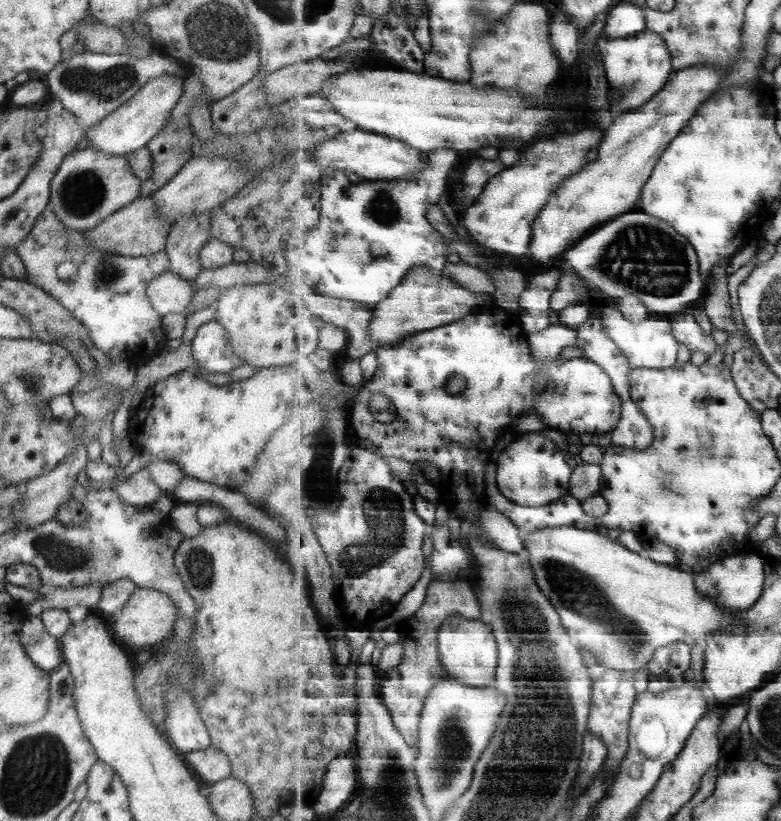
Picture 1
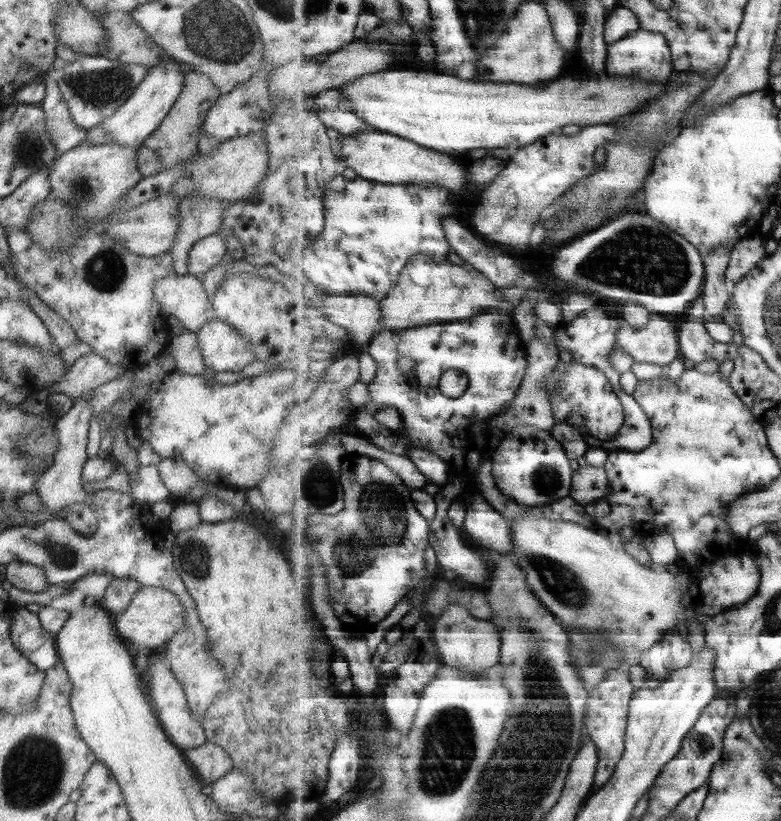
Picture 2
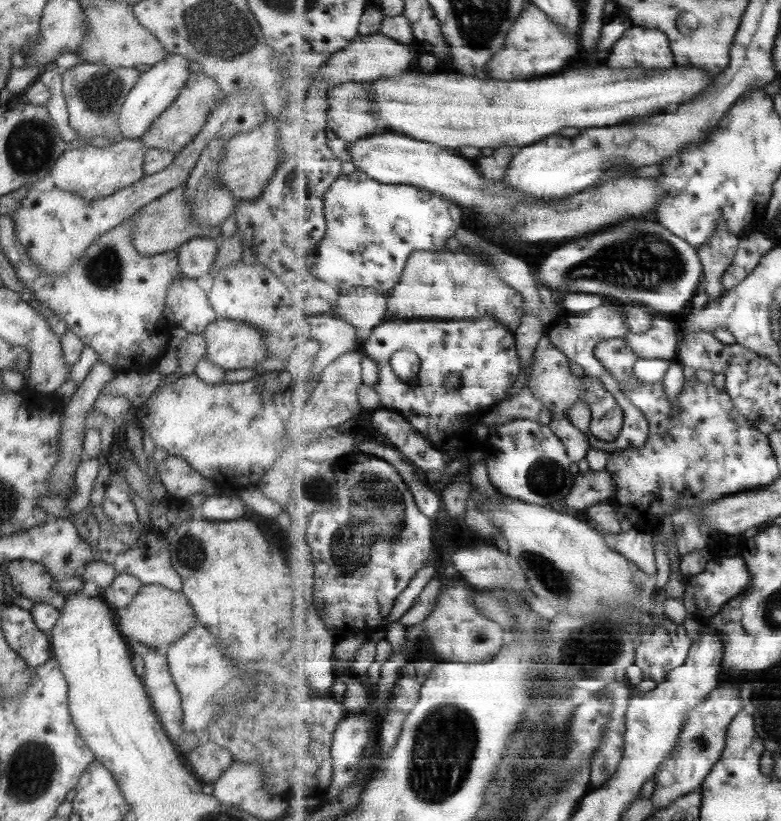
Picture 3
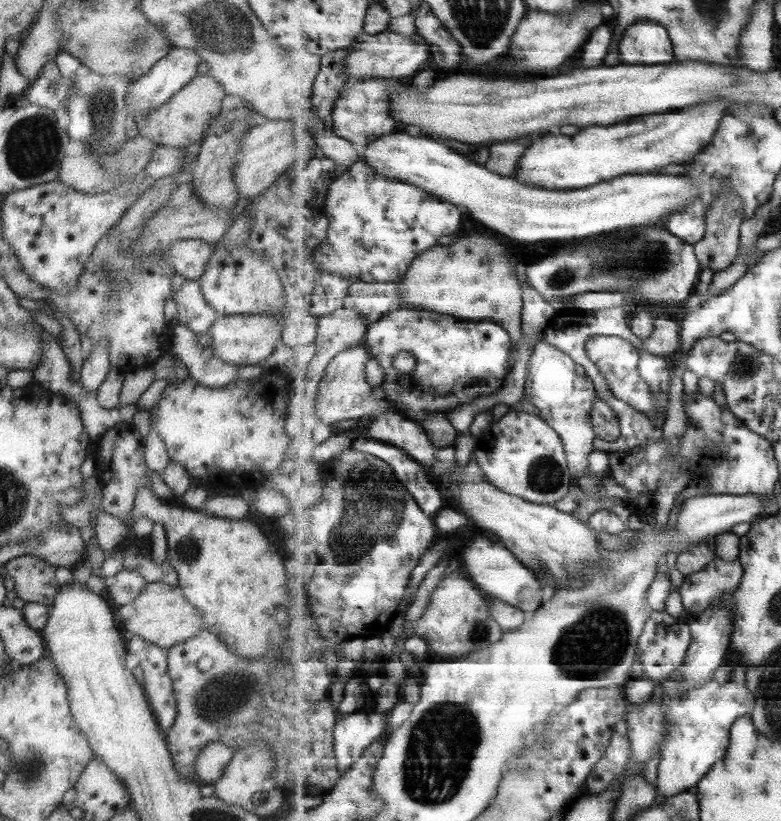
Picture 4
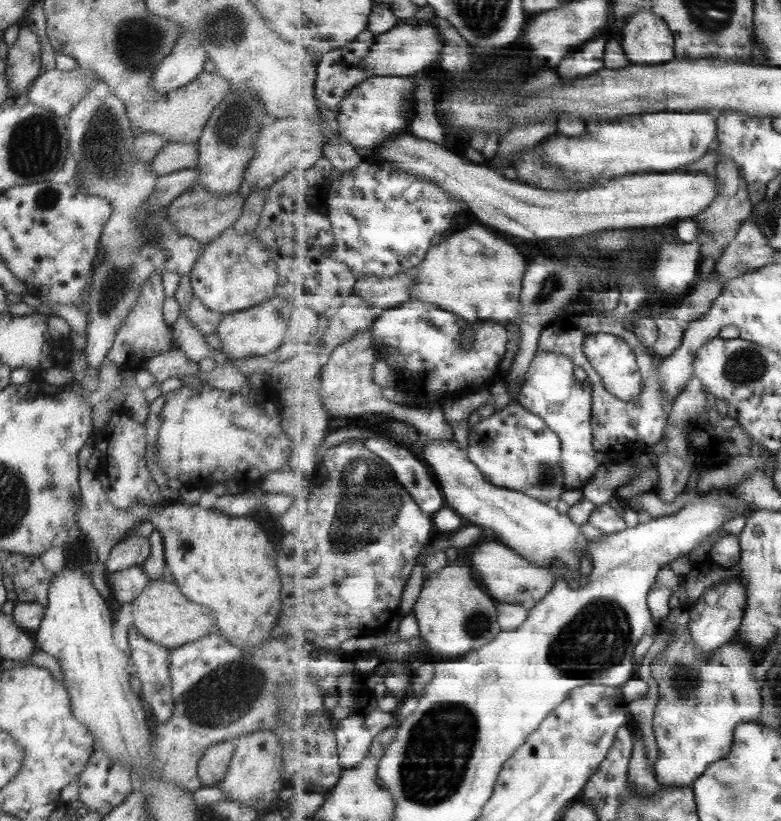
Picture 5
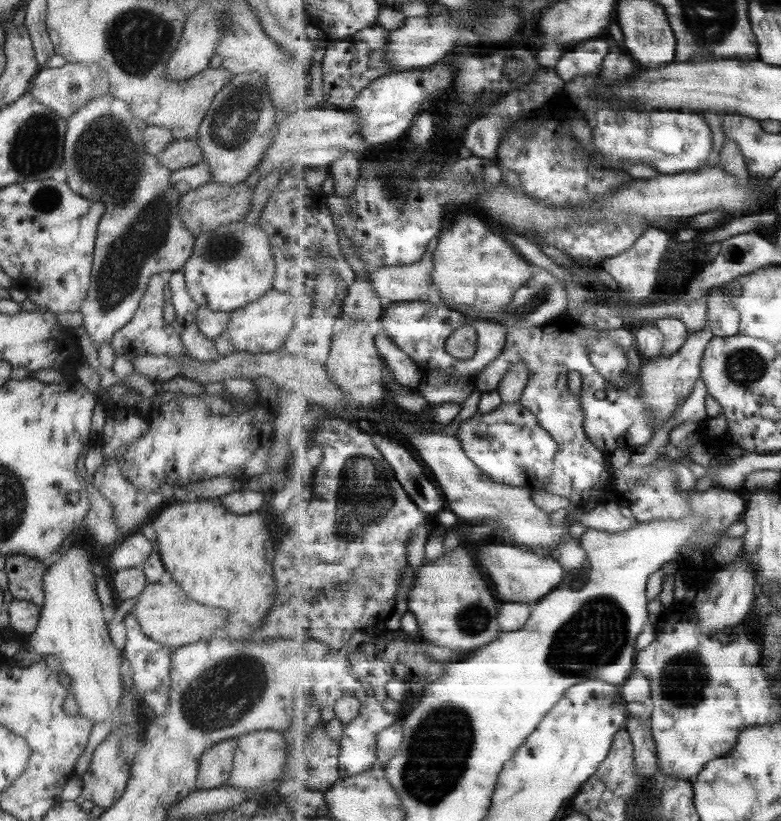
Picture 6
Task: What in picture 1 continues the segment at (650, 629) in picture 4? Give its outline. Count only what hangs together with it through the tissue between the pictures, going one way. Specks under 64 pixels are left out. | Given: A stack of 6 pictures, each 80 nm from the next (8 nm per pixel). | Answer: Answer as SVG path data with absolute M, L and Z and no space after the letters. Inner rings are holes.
M677 642L669 647L657 649L646 671L649 678L681 682L684 679L683 674L691 669L691 648L692 646L685 642Z

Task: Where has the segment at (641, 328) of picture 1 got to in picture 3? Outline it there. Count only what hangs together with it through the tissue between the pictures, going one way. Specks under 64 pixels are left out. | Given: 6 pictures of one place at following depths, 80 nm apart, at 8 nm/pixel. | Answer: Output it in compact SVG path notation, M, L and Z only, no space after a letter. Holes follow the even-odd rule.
M655 318L653 326L643 334L630 331L625 339L639 358L661 358L678 360L681 347L682 329L680 324L669 322L669 319Z

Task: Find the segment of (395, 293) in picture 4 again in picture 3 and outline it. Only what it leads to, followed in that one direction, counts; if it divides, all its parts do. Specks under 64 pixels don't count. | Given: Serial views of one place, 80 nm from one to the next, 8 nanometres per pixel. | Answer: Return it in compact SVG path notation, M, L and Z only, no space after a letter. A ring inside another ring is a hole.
M366 286L352 287L343 292L331 314L360 328L365 335L388 317L390 292L380 293Z

